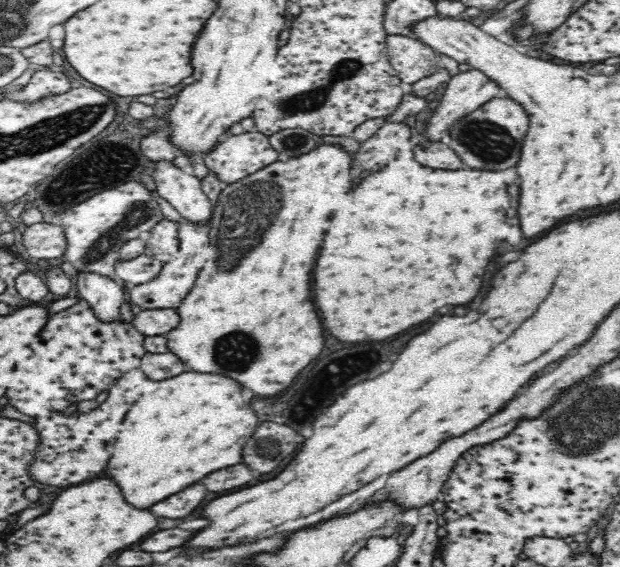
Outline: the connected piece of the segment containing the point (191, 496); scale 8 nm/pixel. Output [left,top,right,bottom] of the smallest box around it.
[150,484,206,518]

